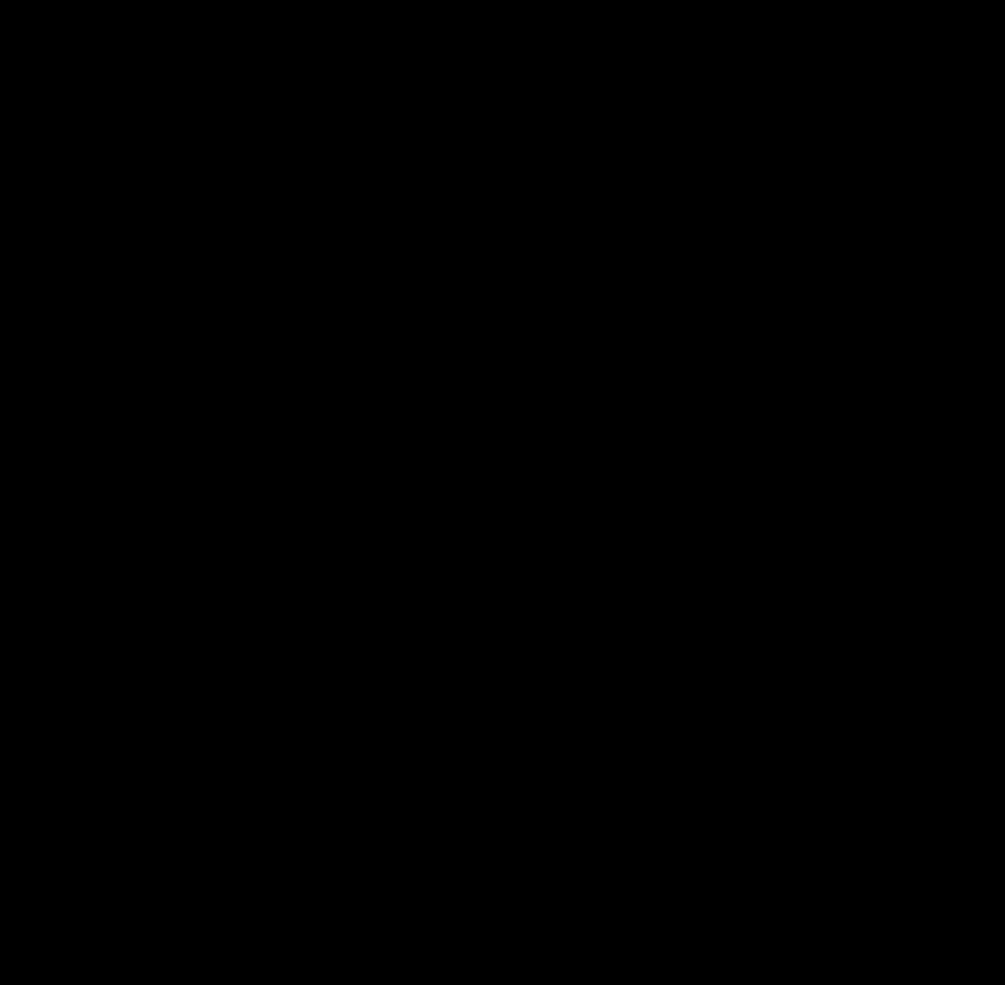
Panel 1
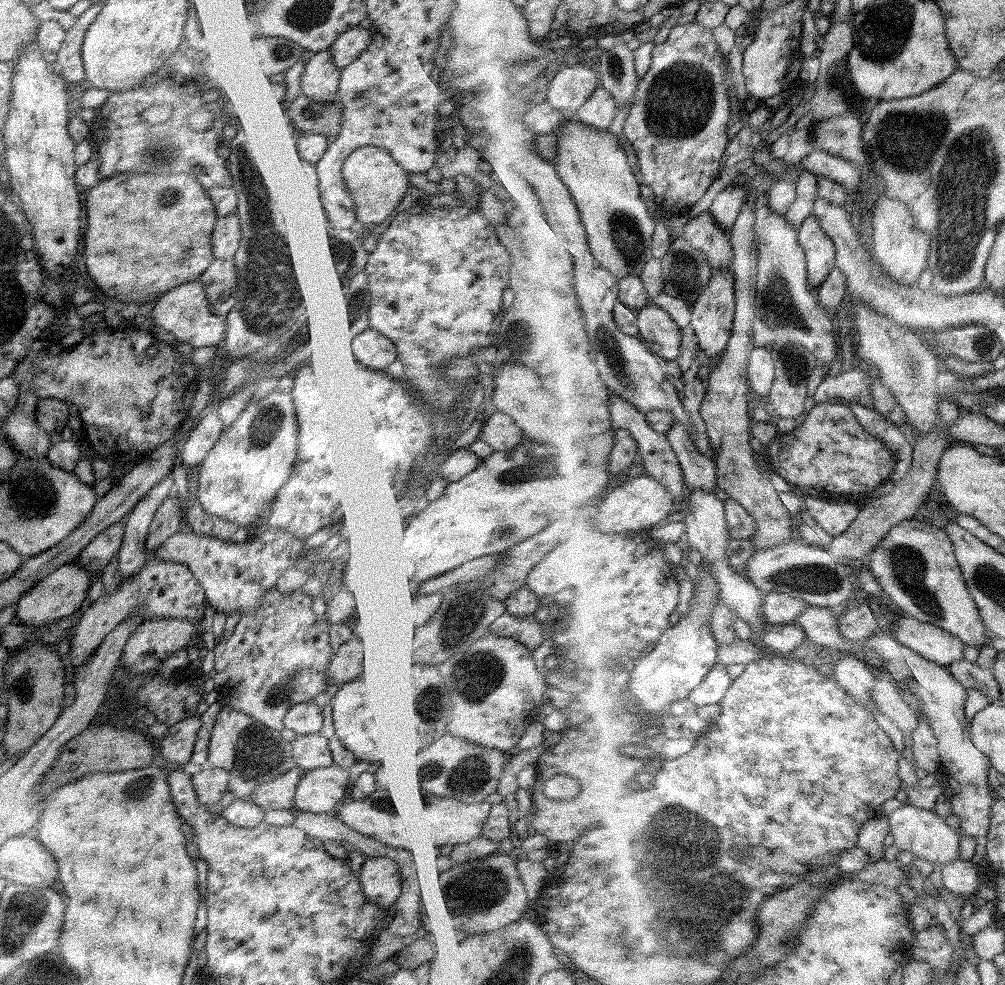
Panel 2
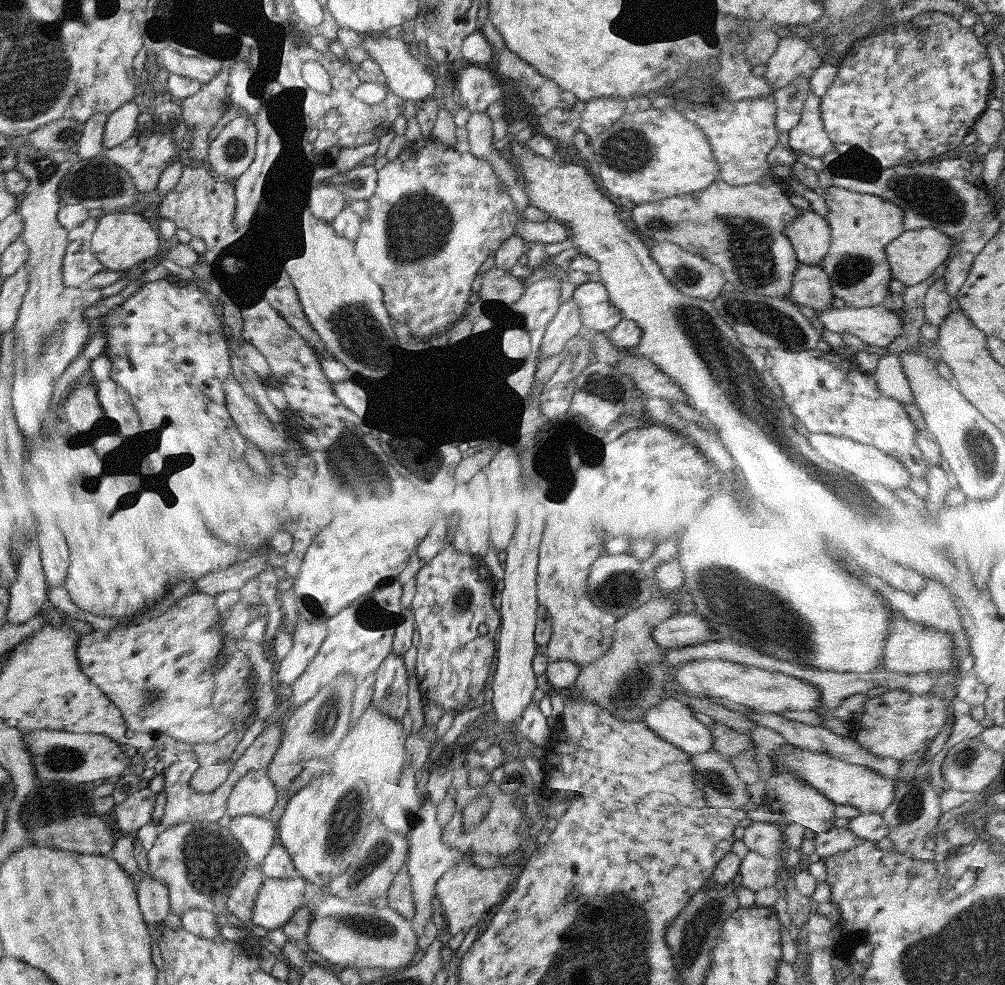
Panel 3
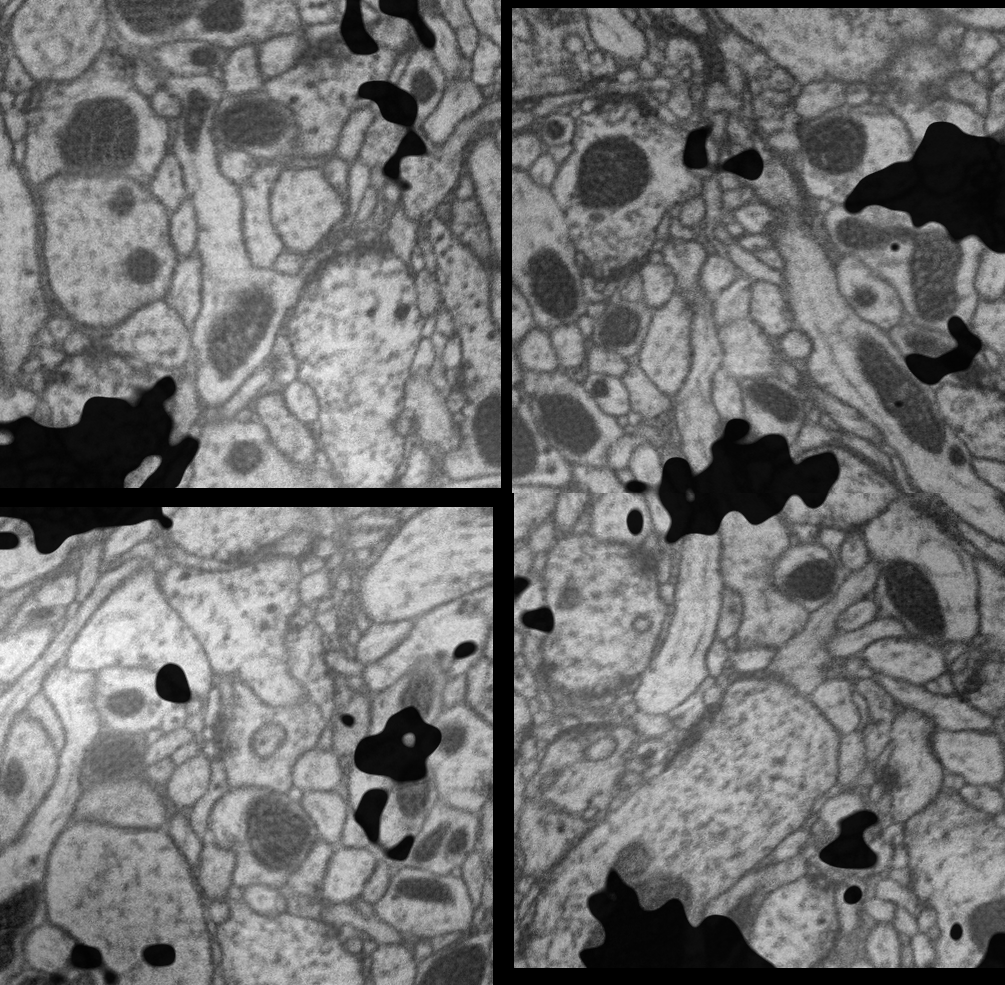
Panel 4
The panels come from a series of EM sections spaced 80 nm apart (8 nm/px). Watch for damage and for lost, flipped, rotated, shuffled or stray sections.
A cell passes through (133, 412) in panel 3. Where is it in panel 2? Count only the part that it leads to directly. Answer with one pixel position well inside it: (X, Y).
(373, 350)

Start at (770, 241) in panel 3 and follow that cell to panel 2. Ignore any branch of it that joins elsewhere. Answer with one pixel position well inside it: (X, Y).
(971, 154)

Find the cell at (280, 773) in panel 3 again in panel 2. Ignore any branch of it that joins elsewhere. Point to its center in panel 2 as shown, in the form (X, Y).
(348, 664)

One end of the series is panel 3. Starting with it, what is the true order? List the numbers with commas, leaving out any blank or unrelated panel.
3, 4, 2

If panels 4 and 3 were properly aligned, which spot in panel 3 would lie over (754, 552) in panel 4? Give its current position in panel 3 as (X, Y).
(562, 561)

